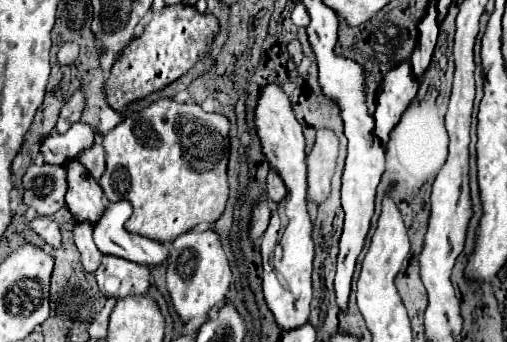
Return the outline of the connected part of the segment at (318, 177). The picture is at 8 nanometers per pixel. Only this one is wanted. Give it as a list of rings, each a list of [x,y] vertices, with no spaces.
[[[319,130],[317,140],[307,156],[307,198],[321,204],[331,192],[331,176],[339,152],[339,138],[331,130]]]

